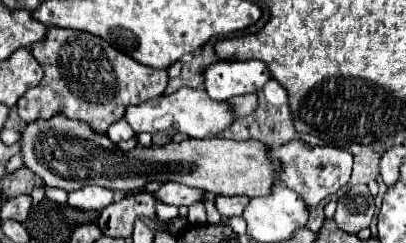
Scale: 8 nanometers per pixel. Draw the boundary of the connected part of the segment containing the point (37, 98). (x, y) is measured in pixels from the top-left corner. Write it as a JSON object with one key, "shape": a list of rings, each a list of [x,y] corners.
{"shape":[[[49,28],[45,40],[35,42],[31,52],[41,64],[45,76],[37,88],[19,98],[17,108],[23,122],[65,114],[89,122],[97,132],[105,132],[109,124],[123,118],[127,106],[155,98],[163,94],[167,86],[167,72],[163,68],[147,68],[131,56],[115,50],[103,38],[87,32]]]}

